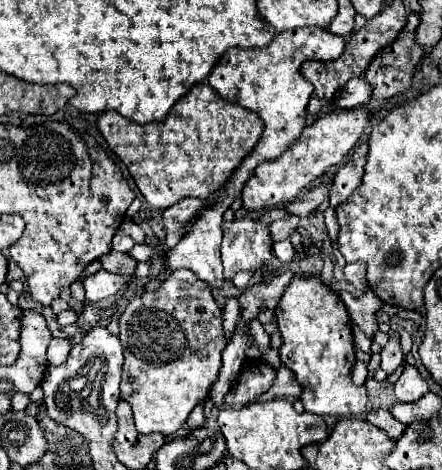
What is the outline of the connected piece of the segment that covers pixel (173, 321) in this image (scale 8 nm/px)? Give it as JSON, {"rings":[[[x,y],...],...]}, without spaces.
{"rings":[[[174,270],[158,290],[144,292],[128,304],[118,338],[126,348],[122,398],[132,406],[138,434],[176,434],[194,404],[206,398],[222,366],[226,340],[210,286],[190,270]]]}

